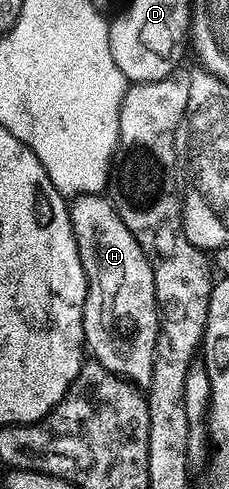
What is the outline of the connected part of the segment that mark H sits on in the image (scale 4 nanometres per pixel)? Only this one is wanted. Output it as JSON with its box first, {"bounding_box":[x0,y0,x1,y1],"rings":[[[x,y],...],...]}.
{"bounding_box":[71,193,160,387],"rings":[[[86,193],[71,202],[72,230],[82,259],[82,267],[88,280],[88,294],[84,304],[84,344],[87,352],[102,367],[117,373],[136,387],[146,387],[152,379],[152,368],[156,358],[156,341],[160,335],[160,311],[156,307],[154,271],[148,262],[144,248],[122,223],[118,211],[107,196]]]}

